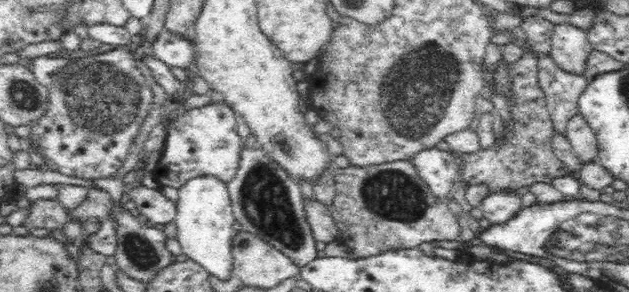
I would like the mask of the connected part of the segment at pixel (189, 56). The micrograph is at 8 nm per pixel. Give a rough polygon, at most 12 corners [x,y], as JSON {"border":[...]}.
{"border":[[168,30],[151,42],[150,59],[191,68],[192,42]]}

